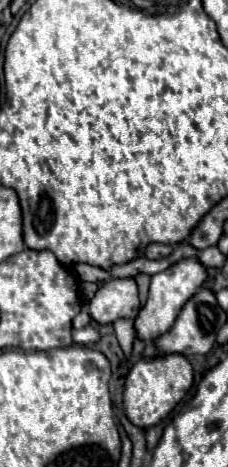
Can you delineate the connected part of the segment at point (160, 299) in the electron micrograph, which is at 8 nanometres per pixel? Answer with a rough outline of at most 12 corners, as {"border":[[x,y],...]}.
{"border":[[182,258],[154,274],[136,318],[142,340],[172,328],[208,280],[206,266]]}

